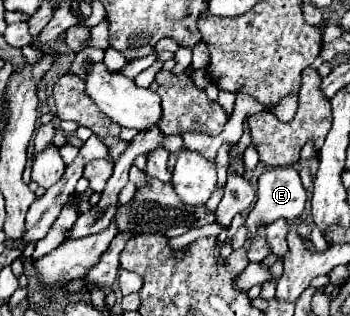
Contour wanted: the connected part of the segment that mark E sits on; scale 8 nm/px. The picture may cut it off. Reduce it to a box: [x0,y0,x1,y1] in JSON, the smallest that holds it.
[245,168,307,238]

